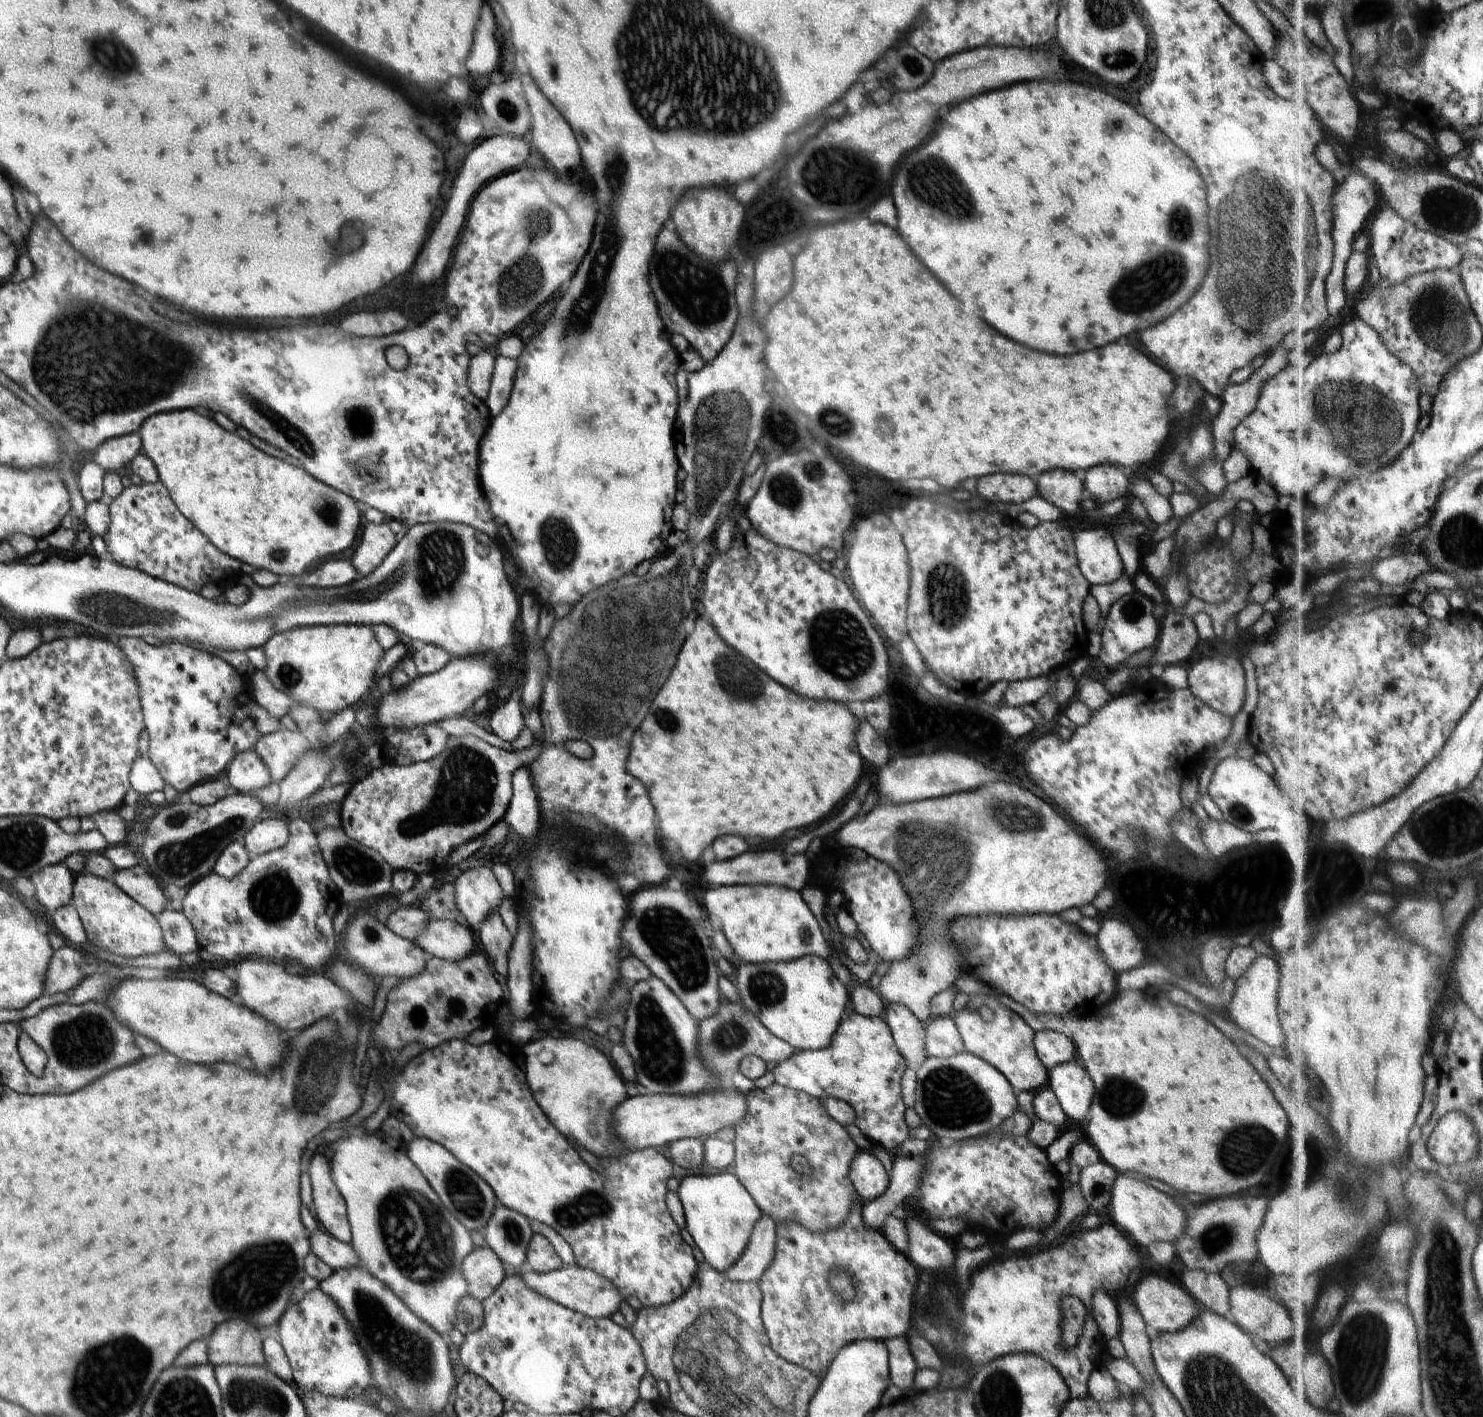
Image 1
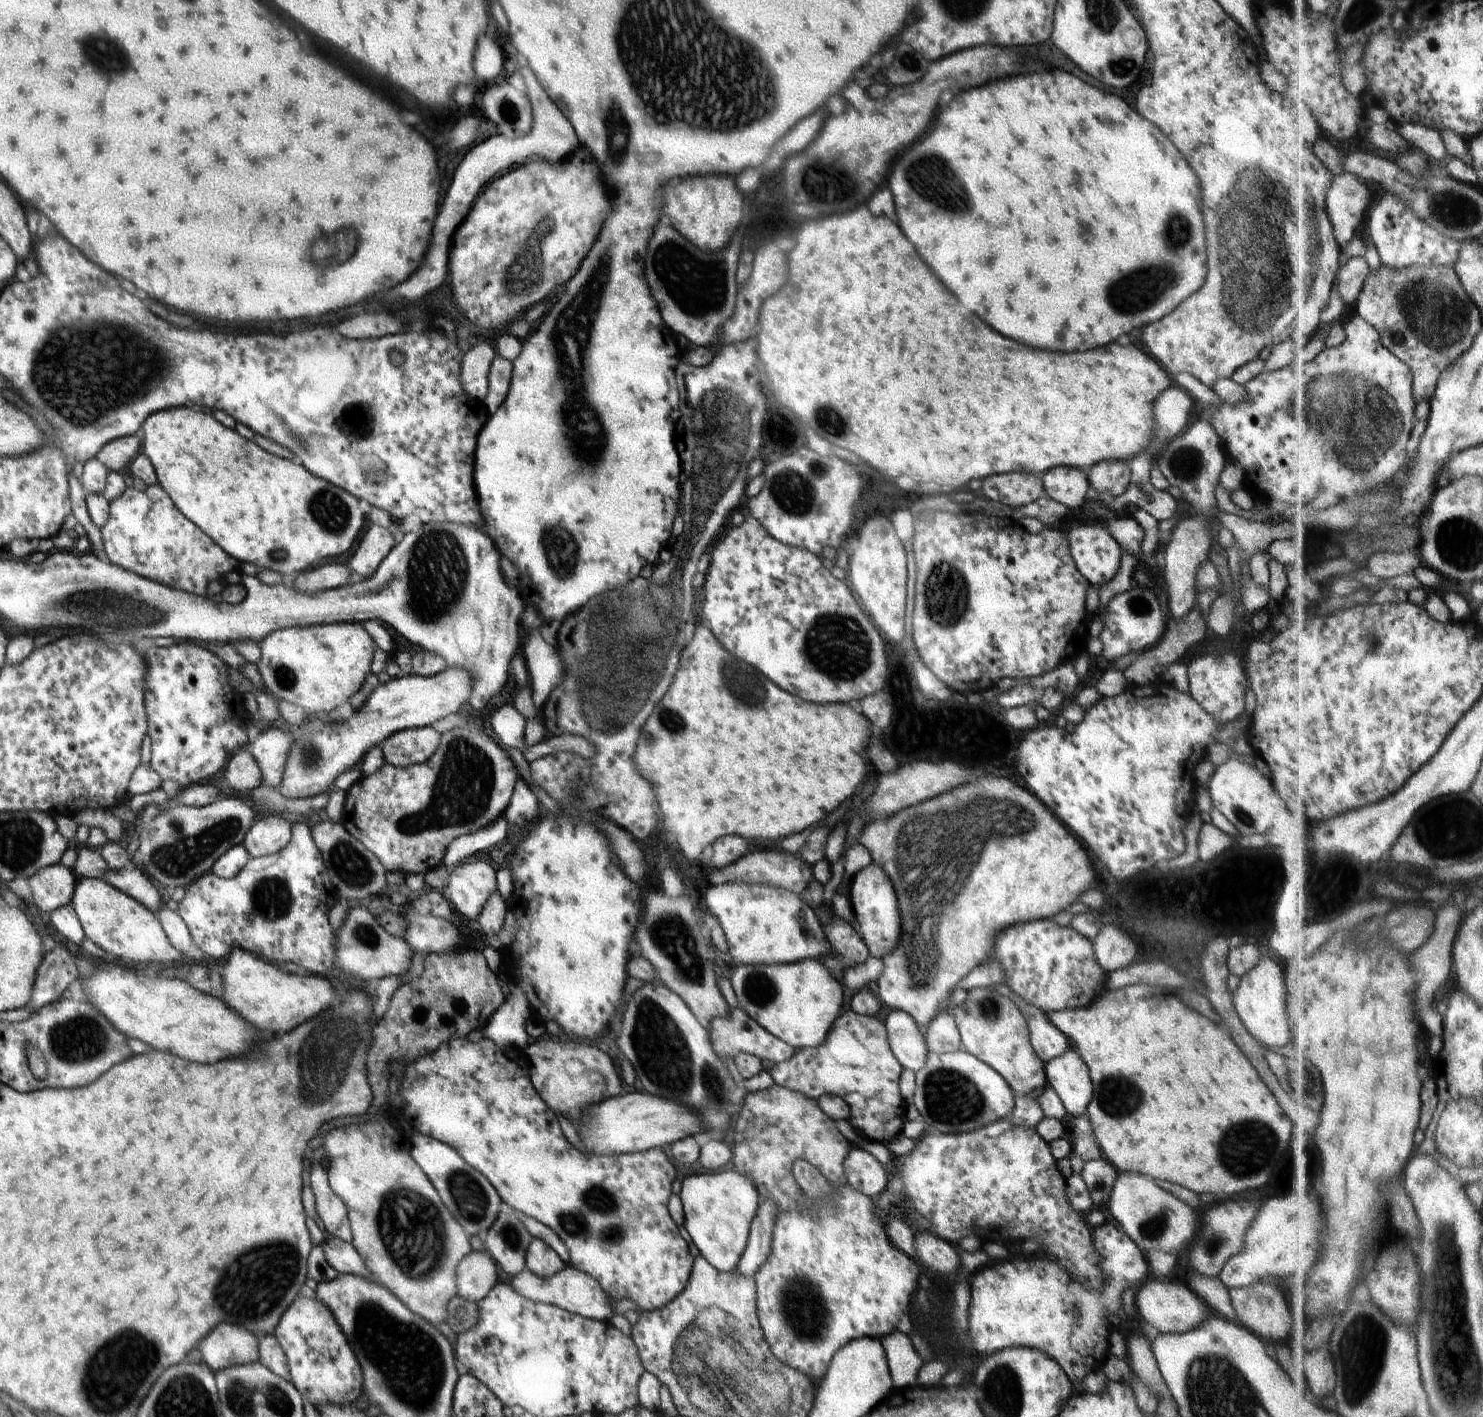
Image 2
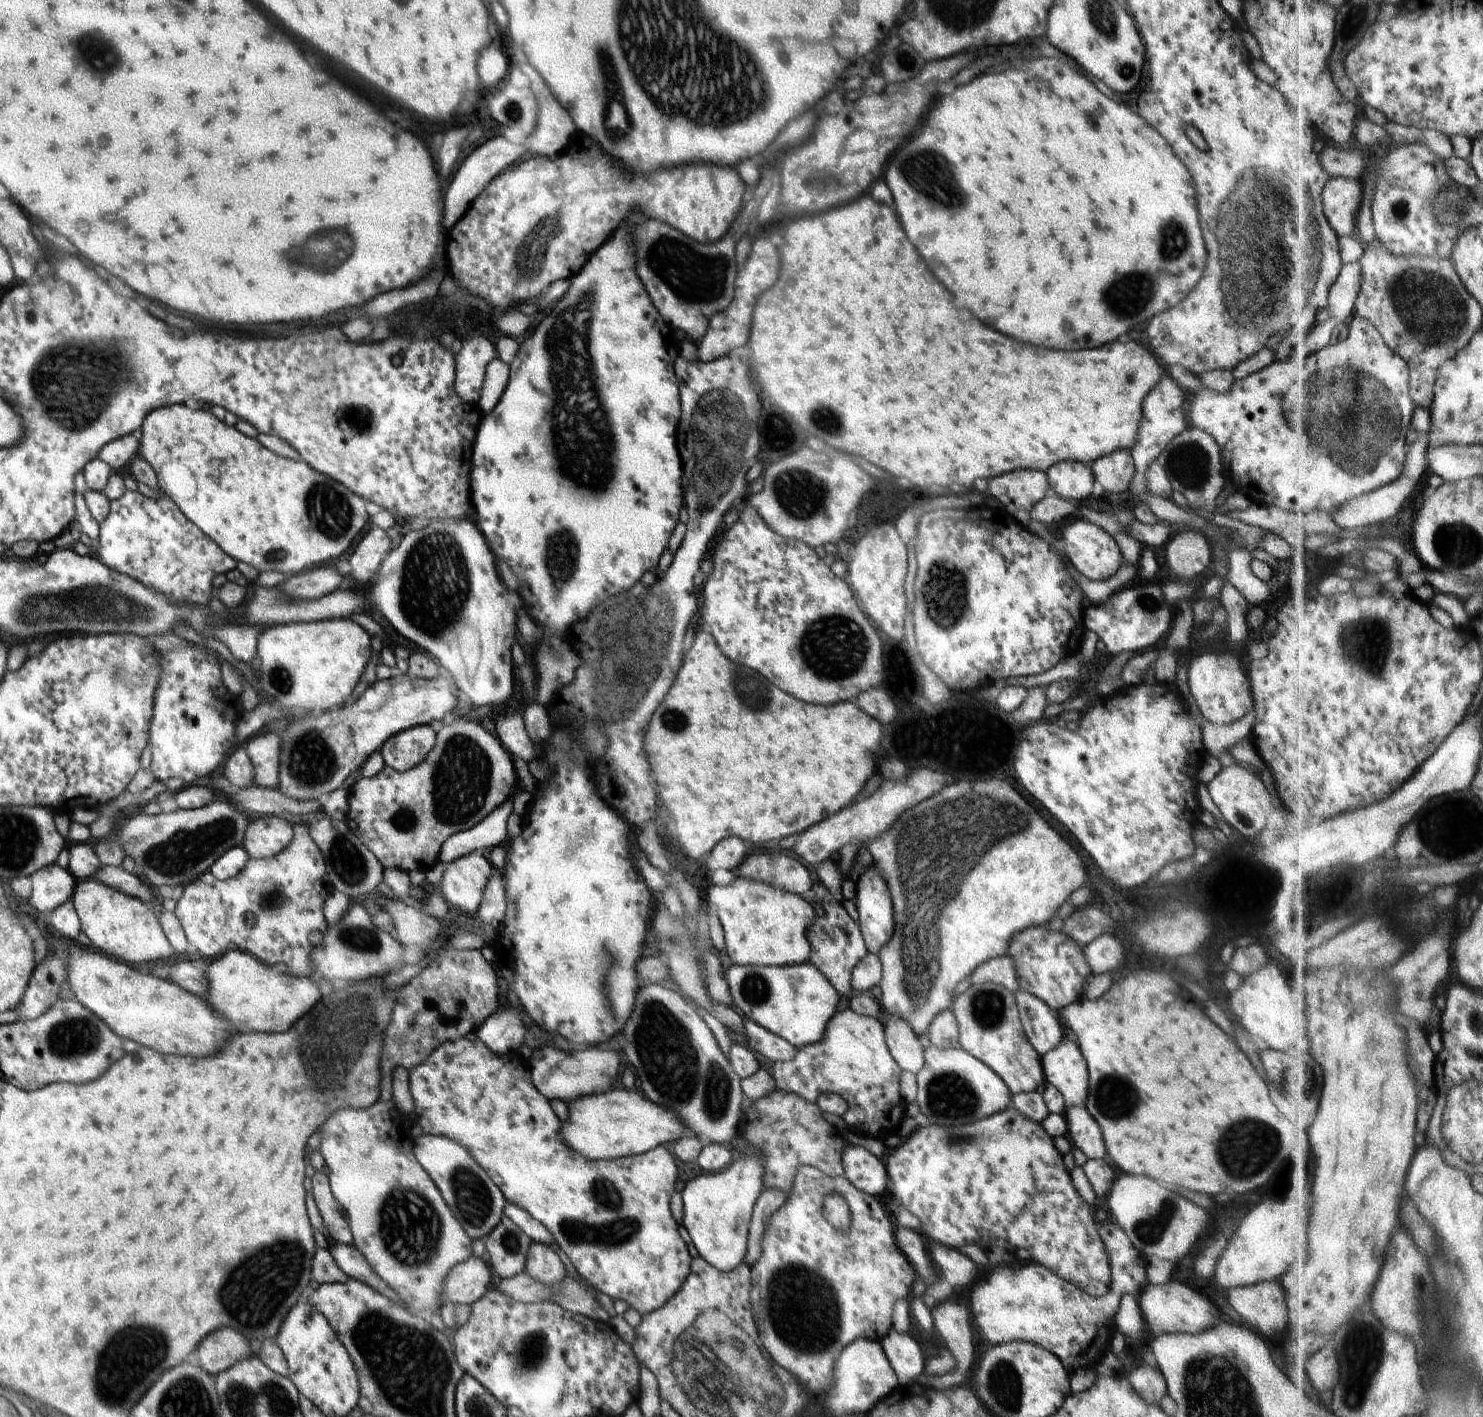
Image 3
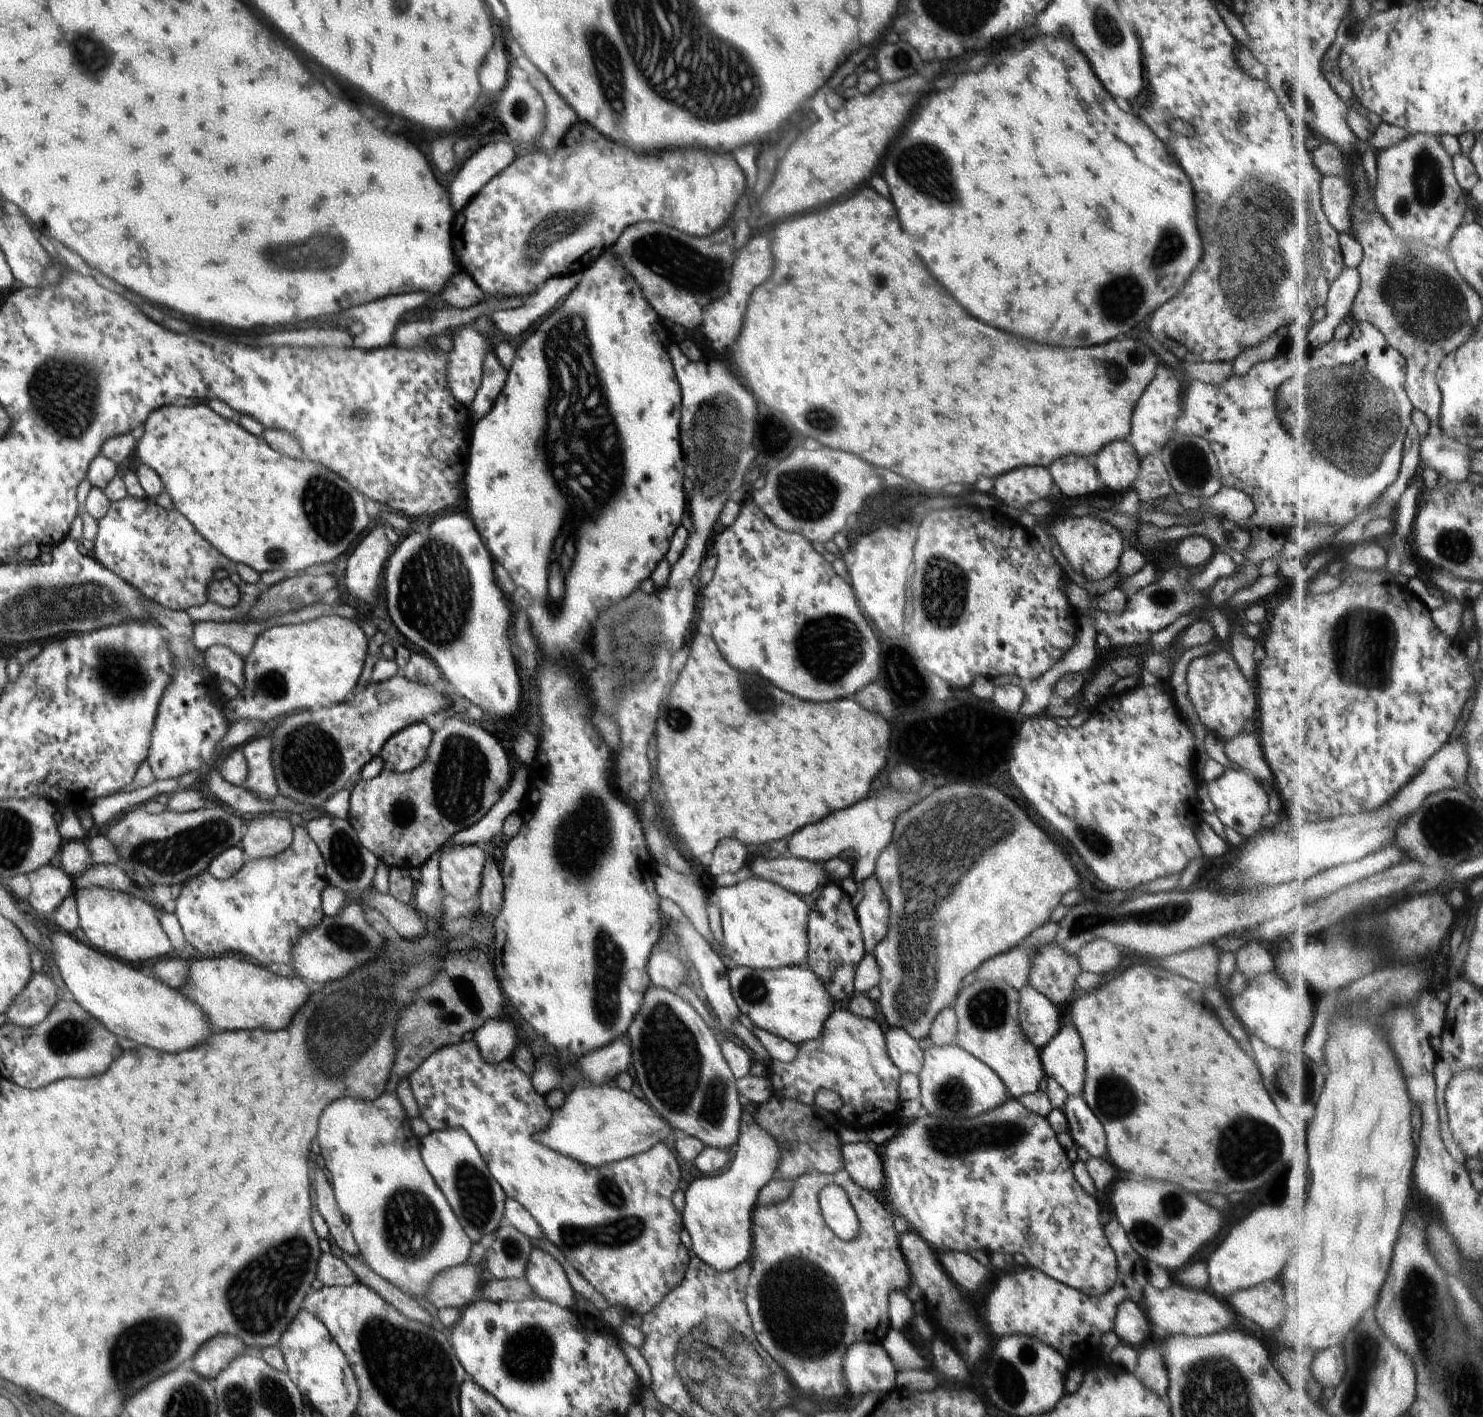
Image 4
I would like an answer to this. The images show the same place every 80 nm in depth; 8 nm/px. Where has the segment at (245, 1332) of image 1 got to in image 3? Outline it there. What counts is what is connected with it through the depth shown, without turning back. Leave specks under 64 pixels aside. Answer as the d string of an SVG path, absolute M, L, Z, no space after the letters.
M222 1327L207 1334L194 1352L192 1360L213 1376L249 1356L255 1356L249 1340L240 1331L230 1327Z

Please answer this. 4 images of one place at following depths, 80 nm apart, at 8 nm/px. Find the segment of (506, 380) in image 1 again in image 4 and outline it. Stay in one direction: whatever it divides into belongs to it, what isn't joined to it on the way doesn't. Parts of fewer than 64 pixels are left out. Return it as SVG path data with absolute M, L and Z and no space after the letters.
M492 350L487 351L483 362L480 388L468 407L474 423L483 419L489 413L496 399L500 396L506 379L507 370L500 364L498 357Z

